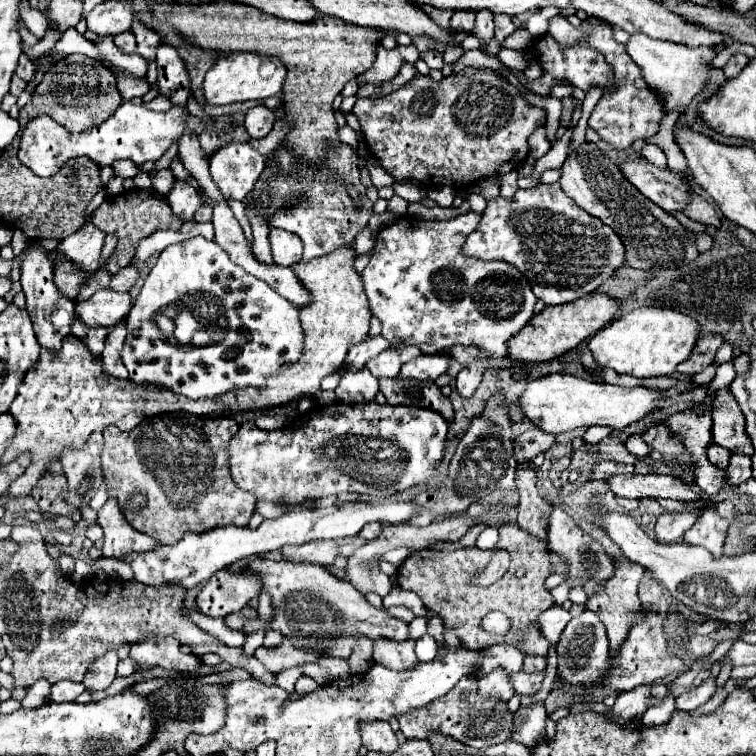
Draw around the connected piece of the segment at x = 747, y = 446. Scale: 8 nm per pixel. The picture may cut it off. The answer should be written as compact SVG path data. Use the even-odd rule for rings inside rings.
M719 388L712 410L713 442L729 452L741 452L751 456L751 442L745 434L745 420L731 390Z

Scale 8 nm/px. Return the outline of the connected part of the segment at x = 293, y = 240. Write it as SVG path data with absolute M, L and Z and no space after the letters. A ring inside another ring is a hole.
M271 228L269 242L271 242L271 254L273 254L275 264L293 266L299 262L303 244L299 244L299 238L295 234L281 228Z

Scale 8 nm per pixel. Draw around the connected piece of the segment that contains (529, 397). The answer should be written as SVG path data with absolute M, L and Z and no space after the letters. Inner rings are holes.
M549 374L531 380L523 394L517 398L517 406L521 414L537 428L549 434L563 434L581 426L589 428L595 424L621 430L655 412L657 400L663 400L663 390L657 388L621 388L577 378L571 374Z

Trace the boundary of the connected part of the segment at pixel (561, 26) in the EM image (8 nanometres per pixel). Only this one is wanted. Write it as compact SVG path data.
M555 16L549 20L549 32L559 44L575 44L577 38L583 38L583 32L579 28L573 28L563 16Z

